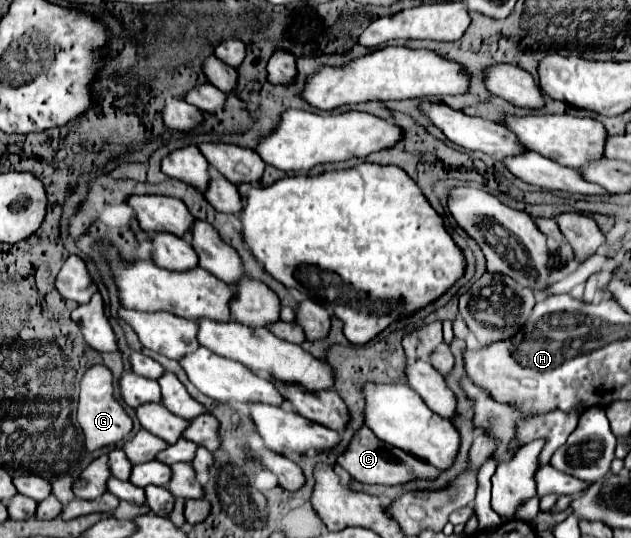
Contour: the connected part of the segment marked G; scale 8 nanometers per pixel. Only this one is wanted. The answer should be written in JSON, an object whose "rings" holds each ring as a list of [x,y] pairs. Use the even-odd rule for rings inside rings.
{"rings":[[[95,365],[85,373],[85,377],[81,381],[77,421],[79,421],[79,425],[81,425],[83,433],[85,433],[85,447],[87,447],[89,453],[93,453],[93,451],[97,451],[97,449],[101,449],[105,445],[113,445],[113,443],[121,441],[133,429],[131,417],[125,413],[121,403],[115,399],[113,373],[107,367]]]}

